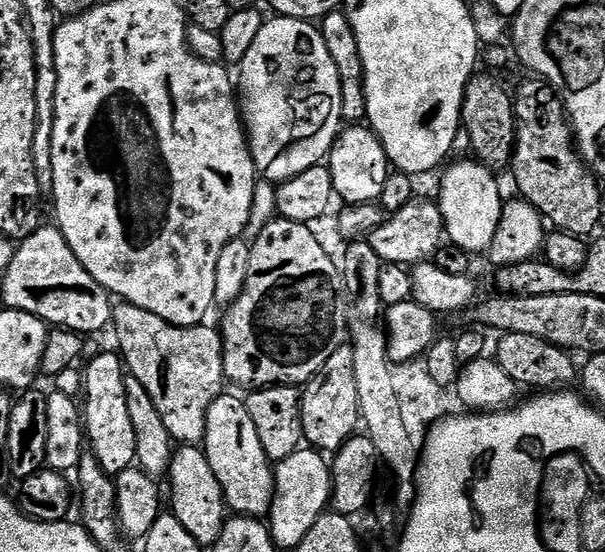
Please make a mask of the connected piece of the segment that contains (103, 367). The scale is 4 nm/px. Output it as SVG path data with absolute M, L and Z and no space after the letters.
M118 351L103 352L95 356L85 367L83 392L87 405L81 411L85 421L85 440L89 451L101 462L101 470L117 477L136 463L137 434L133 434L133 422L129 419L129 402L125 394L125 378L128 373Z

